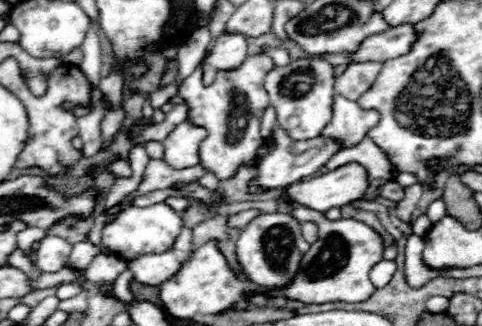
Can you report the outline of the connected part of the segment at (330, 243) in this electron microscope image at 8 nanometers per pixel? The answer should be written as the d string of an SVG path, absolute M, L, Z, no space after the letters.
M292 203L292 215L298 221L312 221L318 225L318 241L310 247L310 251L302 259L302 267L296 279L284 289L272 289L268 293L282 293L290 299L298 299L304 303L326 303L326 301L364 301L372 295L374 285L370 283L370 269L384 259L384 243L382 237L362 221L356 219L338 219L330 221L324 213L300 207Z

